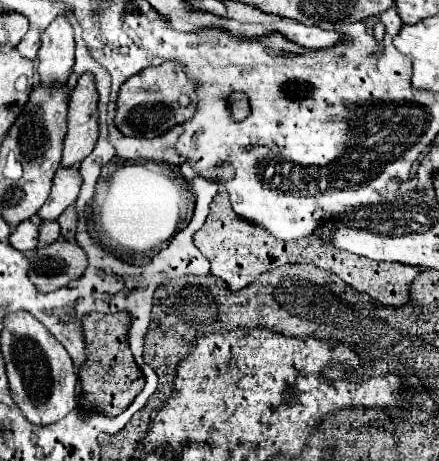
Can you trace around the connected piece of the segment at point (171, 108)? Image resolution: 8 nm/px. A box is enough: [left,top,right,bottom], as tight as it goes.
[116,61,196,137]

